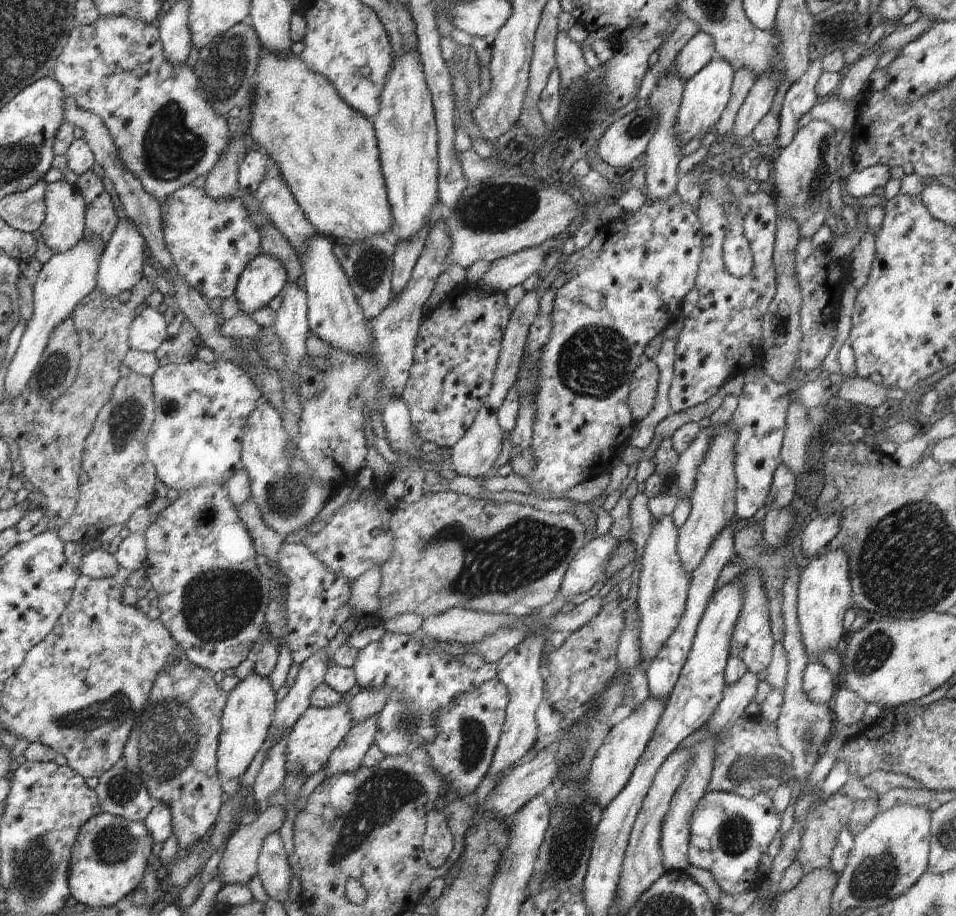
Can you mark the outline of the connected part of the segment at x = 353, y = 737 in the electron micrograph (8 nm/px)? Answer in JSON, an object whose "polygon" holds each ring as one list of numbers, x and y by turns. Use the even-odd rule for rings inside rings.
{"polygon":[[377,716,354,725,340,746,330,755,325,766,324,778,329,779,334,775,356,772,357,768,362,766,368,749,375,742,376,731]]}

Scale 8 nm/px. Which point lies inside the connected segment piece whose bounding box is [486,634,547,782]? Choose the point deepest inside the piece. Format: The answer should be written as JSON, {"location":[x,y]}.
{"location":[519,669]}

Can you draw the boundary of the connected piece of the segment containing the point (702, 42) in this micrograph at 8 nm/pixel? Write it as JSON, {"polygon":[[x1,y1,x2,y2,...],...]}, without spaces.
{"polygon":[[700,31,692,36,677,54,674,62,675,73,688,80,700,72,714,56,716,56,714,39]]}

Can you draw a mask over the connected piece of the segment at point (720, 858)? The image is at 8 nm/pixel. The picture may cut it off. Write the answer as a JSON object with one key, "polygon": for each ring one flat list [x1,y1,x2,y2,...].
{"polygon":[[707,790,698,801,691,818,690,848,687,854,689,864,708,870,716,880,716,884,720,886,721,892,726,895,756,891,765,878,758,870,760,857,779,831,781,816,766,793,747,799,734,793]]}

